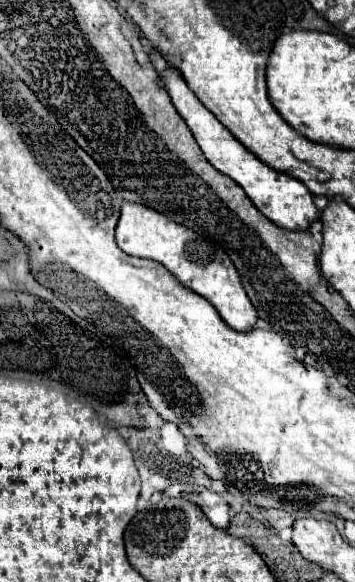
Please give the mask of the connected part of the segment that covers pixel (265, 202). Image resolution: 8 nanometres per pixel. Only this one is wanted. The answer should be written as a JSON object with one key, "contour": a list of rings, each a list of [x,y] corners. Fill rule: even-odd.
{"contour":[[[166,67],[162,71],[162,79],[166,85],[166,91],[176,107],[176,111],[182,115],[186,125],[190,127],[196,143],[200,145],[204,157],[224,175],[234,179],[250,197],[250,201],[258,207],[260,213],[264,213],[270,221],[274,221],[278,227],[290,229],[290,231],[306,231],[312,221],[318,219],[318,209],[312,201],[312,193],[306,189],[304,183],[294,179],[292,175],[278,173],[272,167],[264,165],[252,151],[248,151],[202,103],[200,99],[190,91],[182,75],[174,67]]]}

